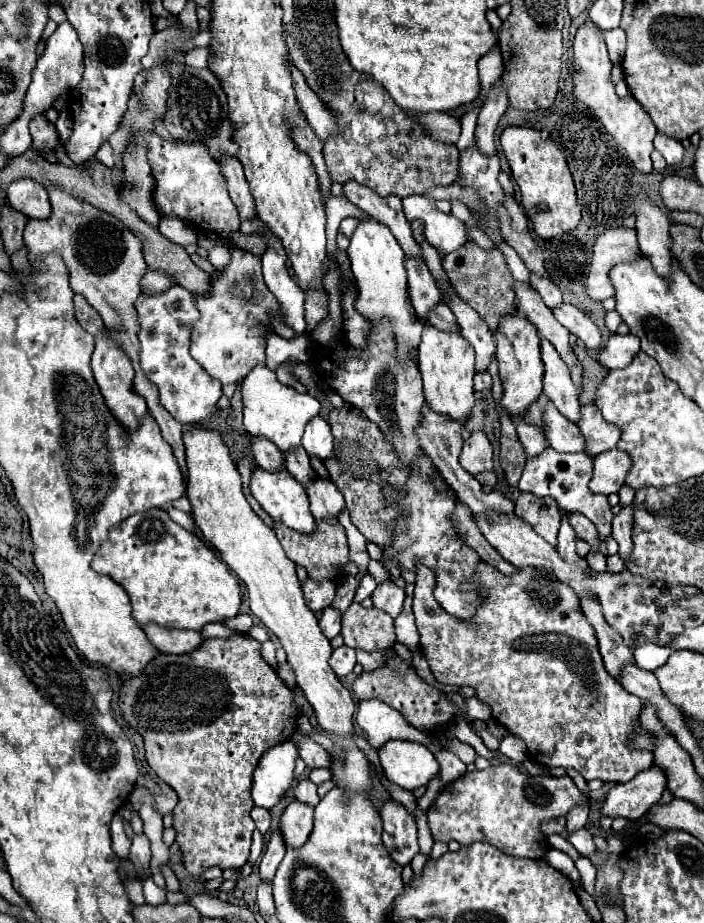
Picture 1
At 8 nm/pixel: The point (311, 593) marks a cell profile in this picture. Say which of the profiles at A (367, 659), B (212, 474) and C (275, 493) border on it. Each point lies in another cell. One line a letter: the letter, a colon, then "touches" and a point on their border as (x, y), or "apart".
A: apart
B: touches (304, 599)
C: apart

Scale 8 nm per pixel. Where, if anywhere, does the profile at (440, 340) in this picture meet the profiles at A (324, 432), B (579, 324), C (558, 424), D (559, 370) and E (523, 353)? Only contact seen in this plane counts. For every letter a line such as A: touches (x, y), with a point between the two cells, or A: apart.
A: apart
B: apart
C: apart
D: apart
E: apart

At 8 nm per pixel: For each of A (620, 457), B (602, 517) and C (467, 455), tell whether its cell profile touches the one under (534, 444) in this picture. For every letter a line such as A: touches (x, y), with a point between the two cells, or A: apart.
A: apart
B: touches (538, 453)
C: apart

